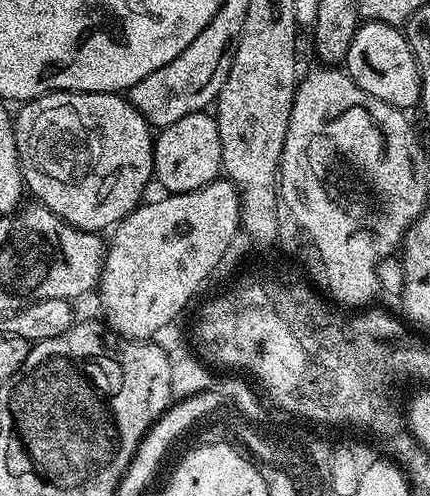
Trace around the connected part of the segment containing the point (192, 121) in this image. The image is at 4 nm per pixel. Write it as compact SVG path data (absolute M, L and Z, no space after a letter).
M207 111L186 114L186 118L178 118L170 126L159 129L152 146L152 170L155 183L160 183L165 193L183 193L198 191L206 187L213 180L221 175L222 169L222 142L218 138L218 126L215 115Z

